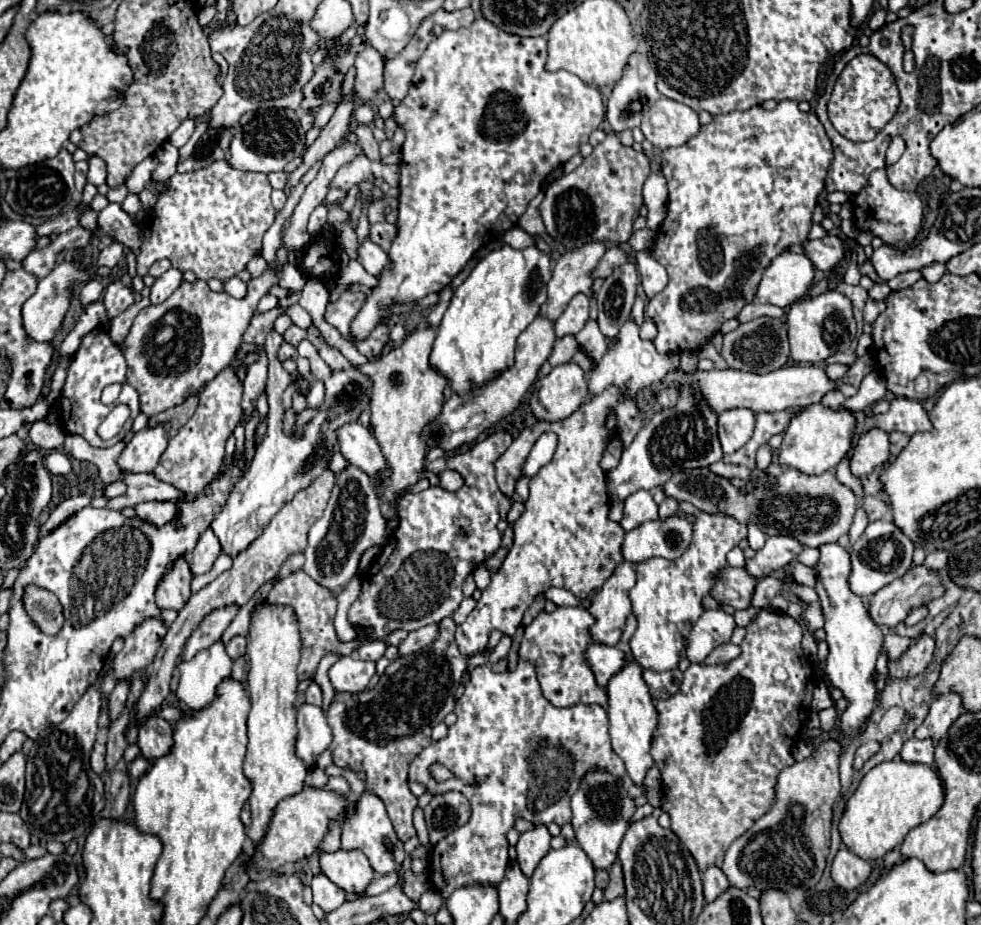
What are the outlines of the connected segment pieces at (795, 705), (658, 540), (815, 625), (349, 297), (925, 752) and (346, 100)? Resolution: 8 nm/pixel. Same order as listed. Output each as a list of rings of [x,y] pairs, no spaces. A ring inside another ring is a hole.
[[[764,607],[760,609],[758,617],[746,625],[746,637],[740,643],[740,655],[736,659],[732,659],[730,663],[724,665],[712,665],[712,667],[704,667],[704,665],[696,665],[692,663],[686,671],[684,671],[684,681],[680,685],[680,691],[670,697],[670,699],[660,699],[656,701],[656,711],[658,711],[658,727],[652,735],[652,745],[650,745],[650,755],[654,759],[654,765],[660,769],[662,773],[662,791],[664,791],[664,803],[662,803],[662,811],[670,815],[672,819],[672,831],[678,835],[678,839],[688,847],[688,851],[694,855],[700,871],[706,871],[706,867],[710,867],[710,863],[722,863],[728,847],[740,837],[744,835],[758,817],[766,815],[766,811],[770,811],[772,803],[774,803],[774,787],[776,787],[776,779],[778,773],[784,767],[790,767],[794,763],[792,757],[792,745],[799,739],[800,729],[804,725],[804,717],[806,711],[810,711],[810,701],[812,701],[812,691],[816,685],[816,675],[814,675],[814,665],[812,661],[804,655],[802,647],[800,647],[800,639],[802,639],[802,627],[798,621],[794,621],[790,615],[774,611],[772,607]],[[776,665],[782,665],[788,671],[788,679],[786,683],[778,683],[772,677],[772,671]]]
[[[668,517],[646,521],[626,533],[622,555],[630,563],[642,563],[652,557],[678,559],[692,541],[692,525],[684,517]]]
[[[818,603],[814,605],[808,605],[802,613],[802,623],[806,623],[808,631],[814,633],[816,629],[820,629],[824,625],[824,619],[822,619],[822,609],[818,607]]]
[[[346,289],[338,301],[328,303],[326,321],[330,325],[334,325],[346,339],[352,339],[350,337],[350,319],[354,319],[354,315],[358,313],[358,307],[362,307],[362,299],[364,299],[364,293],[352,293]]]
[[[908,739],[902,747],[900,757],[906,763],[920,763],[920,765],[934,765],[934,743],[930,739]]]
[[[350,91],[348,95],[344,95],[344,97],[336,103],[336,111],[334,111],[332,119],[322,127],[320,137],[310,145],[310,149],[304,151],[304,163],[302,163],[296,171],[292,171],[290,183],[288,183],[288,187],[284,189],[286,195],[290,193],[290,189],[292,189],[294,185],[300,183],[302,175],[304,175],[314,163],[318,163],[328,151],[332,151],[332,149],[348,135],[352,113],[354,113],[354,91]]]

